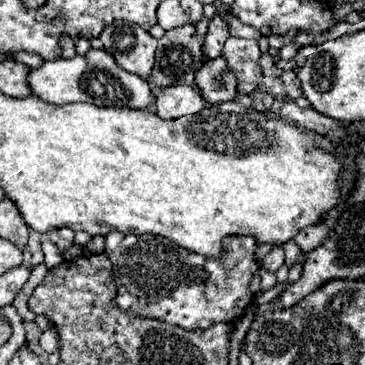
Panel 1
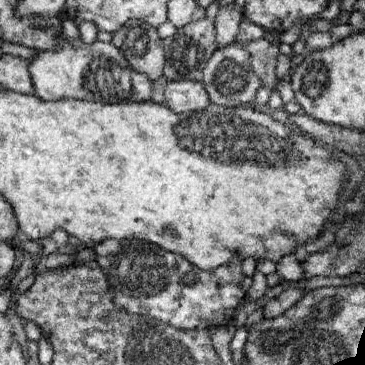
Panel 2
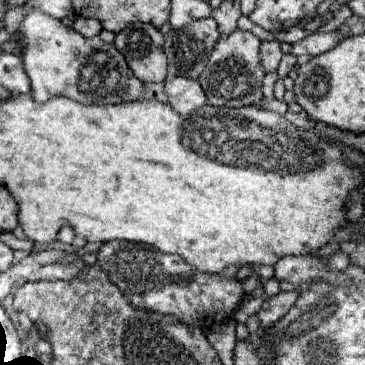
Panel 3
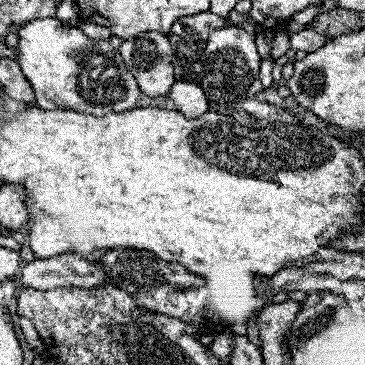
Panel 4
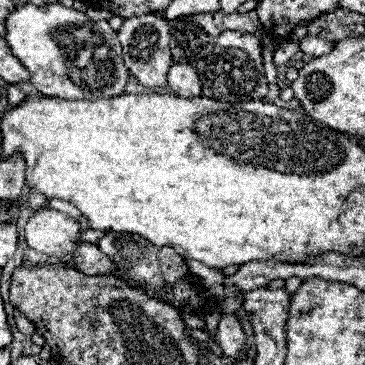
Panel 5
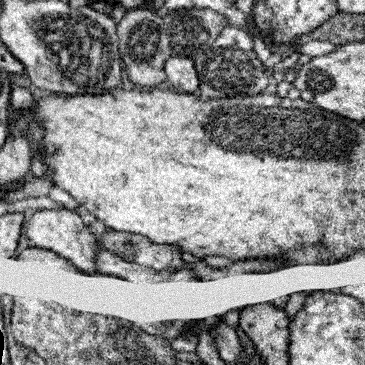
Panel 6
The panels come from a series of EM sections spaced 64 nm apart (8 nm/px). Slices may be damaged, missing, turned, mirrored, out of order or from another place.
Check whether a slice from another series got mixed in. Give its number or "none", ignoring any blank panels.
none

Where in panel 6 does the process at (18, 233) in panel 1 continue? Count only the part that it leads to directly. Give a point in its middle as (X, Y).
(11, 164)

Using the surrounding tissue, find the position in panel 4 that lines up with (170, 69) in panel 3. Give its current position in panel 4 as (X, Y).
(174, 76)

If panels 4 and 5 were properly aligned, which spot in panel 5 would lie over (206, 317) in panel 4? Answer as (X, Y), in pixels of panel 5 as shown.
(200, 302)

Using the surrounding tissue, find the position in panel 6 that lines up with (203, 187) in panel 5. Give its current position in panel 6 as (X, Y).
(203, 182)

